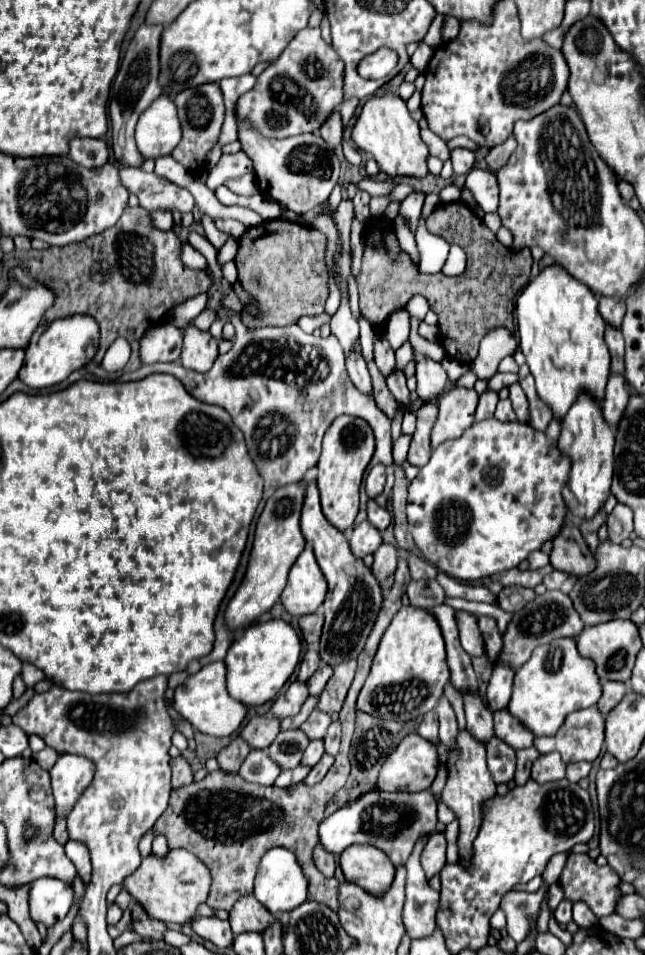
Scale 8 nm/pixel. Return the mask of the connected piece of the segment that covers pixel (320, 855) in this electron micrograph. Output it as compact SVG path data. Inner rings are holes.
M320 844L314 848L314 862L316 862L318 870L320 870L326 878L332 878L332 876L334 876L334 870L336 870L336 860L334 860L334 854L326 852Z

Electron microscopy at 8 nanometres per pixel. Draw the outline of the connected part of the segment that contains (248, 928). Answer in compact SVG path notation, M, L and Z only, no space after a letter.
M240 898L230 910L230 924L234 934L242 932L262 932L274 922L274 916L254 898Z

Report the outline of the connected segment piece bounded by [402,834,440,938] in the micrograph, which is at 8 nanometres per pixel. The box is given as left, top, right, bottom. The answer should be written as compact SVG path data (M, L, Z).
M424 834L418 838L406 862L408 878L406 878L406 902L404 902L402 918L406 918L404 926L410 938L430 936L436 928L436 910L438 910L440 894L438 890L430 888L426 874L422 870L422 864L420 864L420 854L428 838L430 834Z

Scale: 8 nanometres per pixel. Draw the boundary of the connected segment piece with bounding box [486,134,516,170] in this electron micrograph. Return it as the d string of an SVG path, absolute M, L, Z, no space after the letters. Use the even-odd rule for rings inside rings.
M510 134L510 138L504 144L494 146L492 150L488 150L488 158L486 158L488 166L492 170L500 170L508 162L508 158L514 150L516 150L516 138L514 138L514 134Z

